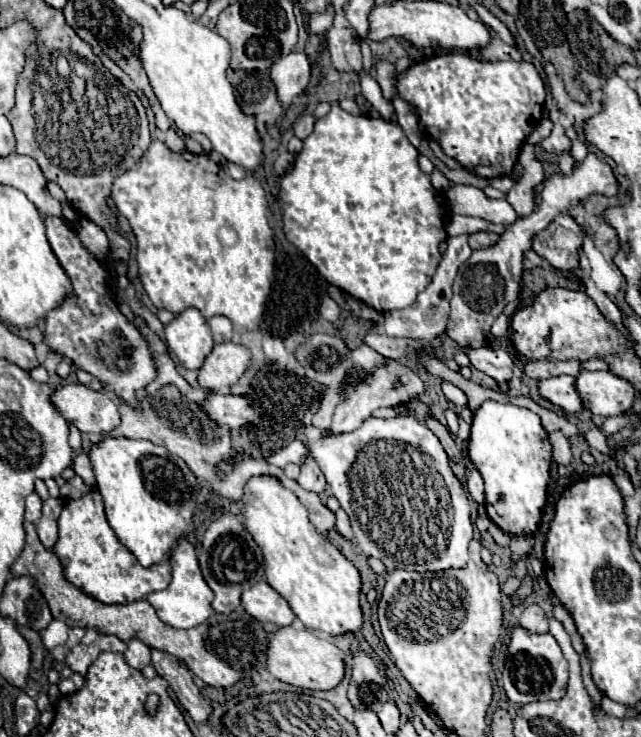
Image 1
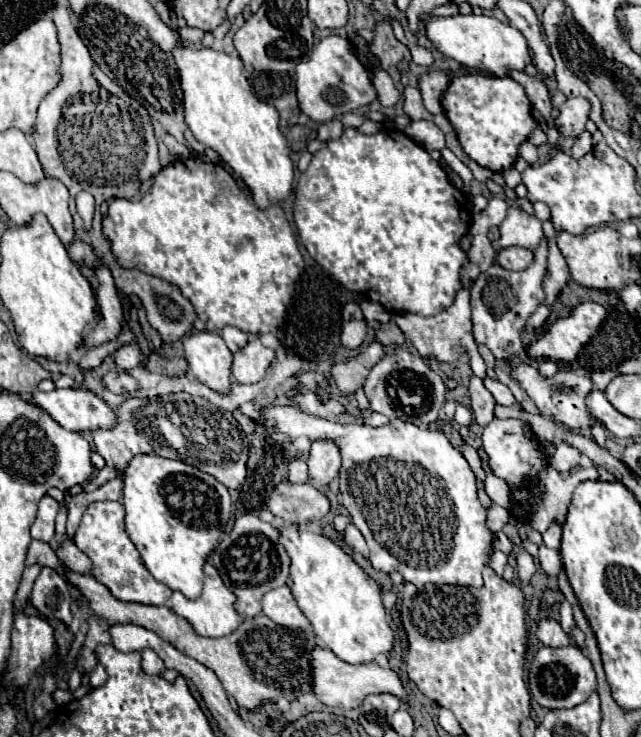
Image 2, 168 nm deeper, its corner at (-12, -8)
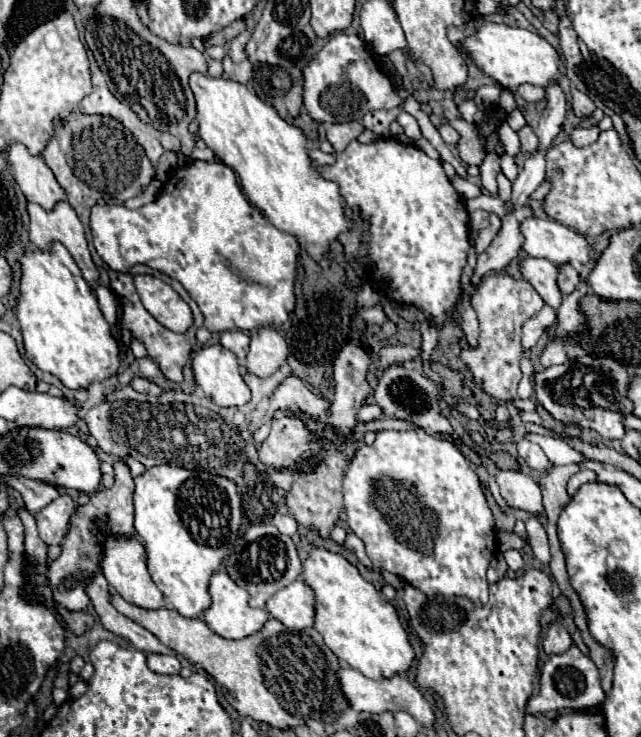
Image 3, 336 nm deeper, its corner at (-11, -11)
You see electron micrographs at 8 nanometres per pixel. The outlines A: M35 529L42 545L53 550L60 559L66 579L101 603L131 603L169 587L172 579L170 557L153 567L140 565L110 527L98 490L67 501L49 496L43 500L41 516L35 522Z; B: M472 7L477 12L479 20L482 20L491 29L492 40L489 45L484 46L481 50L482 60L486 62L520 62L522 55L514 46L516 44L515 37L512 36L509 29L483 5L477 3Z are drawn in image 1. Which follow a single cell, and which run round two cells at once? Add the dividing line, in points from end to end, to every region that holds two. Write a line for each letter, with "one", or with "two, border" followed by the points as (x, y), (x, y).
A: two, border (66, 501), (58, 517), (58, 535), (52, 547), (53, 549)
B: two, border (491, 30), (504, 42), (513, 46)

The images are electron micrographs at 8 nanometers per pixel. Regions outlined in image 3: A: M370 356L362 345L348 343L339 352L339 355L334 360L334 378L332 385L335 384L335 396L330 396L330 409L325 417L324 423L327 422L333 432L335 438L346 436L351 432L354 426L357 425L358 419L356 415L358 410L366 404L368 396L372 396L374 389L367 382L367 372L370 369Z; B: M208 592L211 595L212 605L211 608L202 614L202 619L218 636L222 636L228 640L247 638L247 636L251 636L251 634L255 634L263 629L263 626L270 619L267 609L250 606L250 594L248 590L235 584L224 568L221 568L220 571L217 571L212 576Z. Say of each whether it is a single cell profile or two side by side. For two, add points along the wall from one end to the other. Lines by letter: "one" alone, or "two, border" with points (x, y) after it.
A: one
B: one

